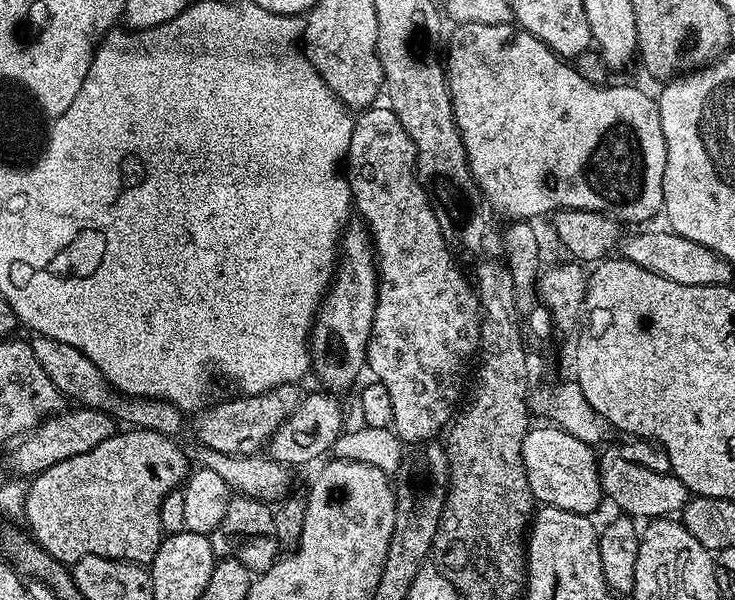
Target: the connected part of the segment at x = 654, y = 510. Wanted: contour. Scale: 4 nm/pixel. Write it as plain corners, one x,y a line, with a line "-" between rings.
608,448
598,456
600,465
600,490
605,497
608,496
617,504
619,511
623,515
633,518
672,518
683,513
688,505
690,493
688,488
678,477
672,475
671,471
652,472
644,464
639,464
636,460
631,460
628,456
623,456
616,448

